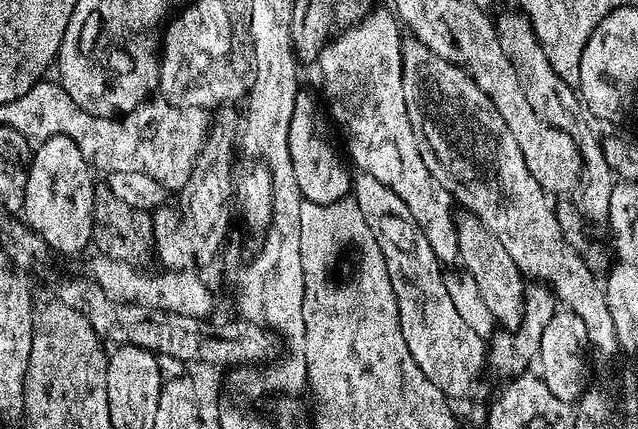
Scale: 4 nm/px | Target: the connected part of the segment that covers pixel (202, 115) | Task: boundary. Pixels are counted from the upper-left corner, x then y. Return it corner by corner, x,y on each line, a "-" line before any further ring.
46,81
35,82
23,98
18,98
18,106
26,106
26,114
30,114
30,126
26,126
30,138
42,134
48,141
52,136
68,136
95,171
140,172
159,181
167,191
183,189
210,132
212,118
207,111
173,106
165,100
146,100
131,114
97,118
84,112
57,81

